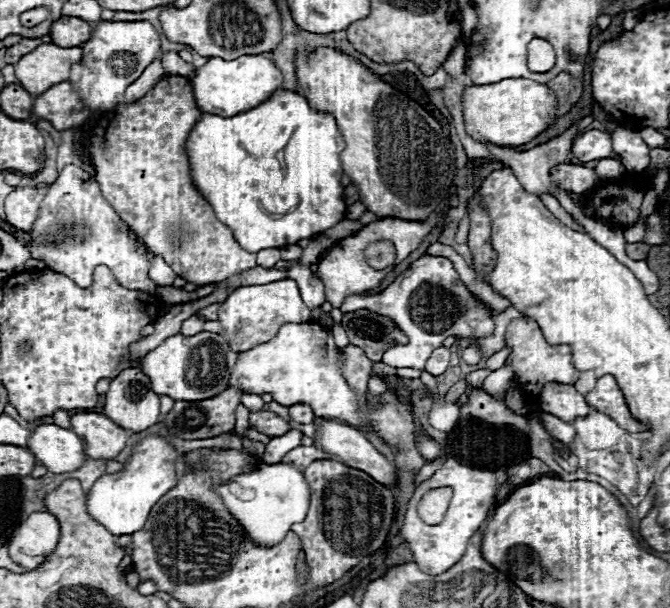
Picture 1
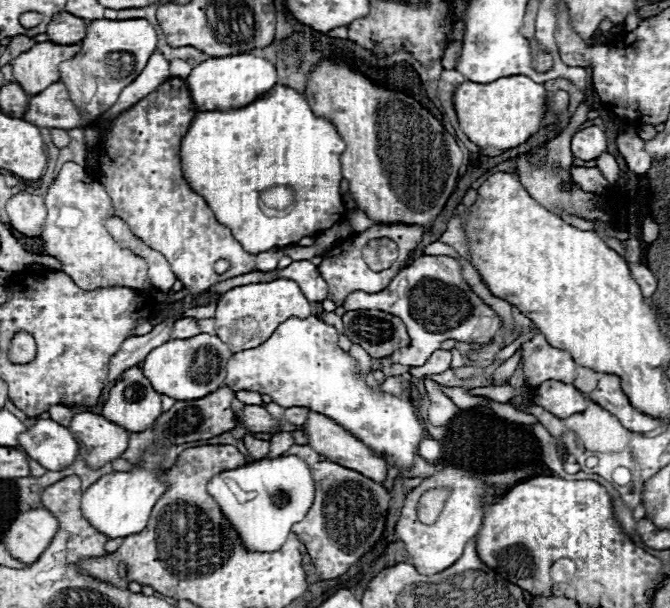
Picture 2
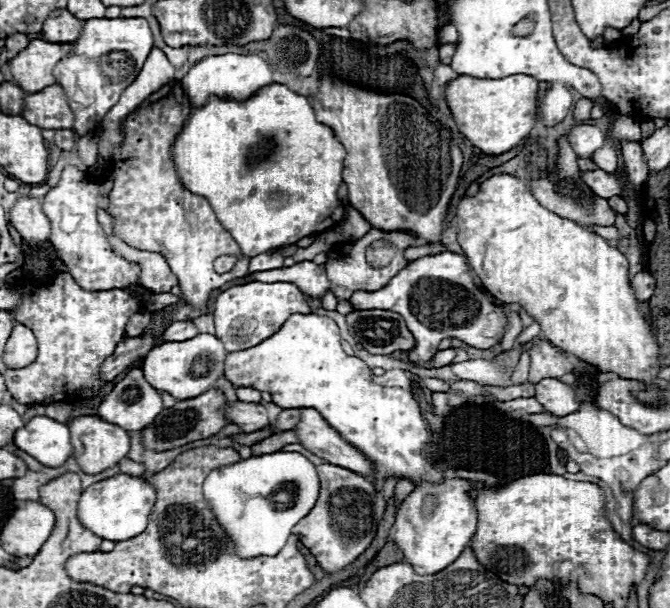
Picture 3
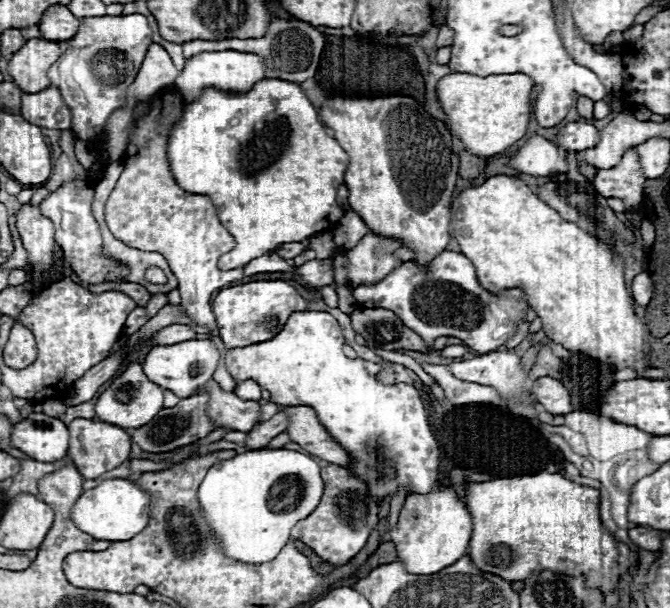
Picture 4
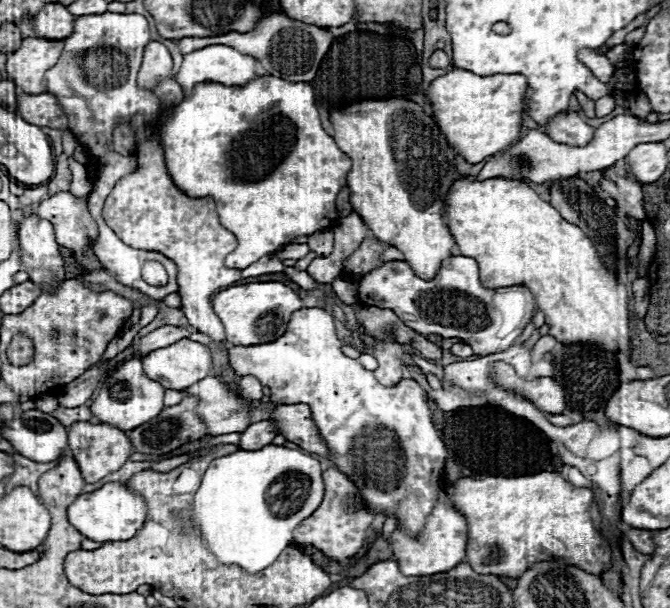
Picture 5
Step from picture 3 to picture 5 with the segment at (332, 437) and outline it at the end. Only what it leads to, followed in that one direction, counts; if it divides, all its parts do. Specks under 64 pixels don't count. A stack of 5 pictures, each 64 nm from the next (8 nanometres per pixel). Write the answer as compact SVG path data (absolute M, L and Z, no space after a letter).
M276 404L272 412L272 420L278 420L280 434L286 436L286 440L302 446L304 450L318 454L322 458L330 458L330 450L320 436L312 412L306 404Z

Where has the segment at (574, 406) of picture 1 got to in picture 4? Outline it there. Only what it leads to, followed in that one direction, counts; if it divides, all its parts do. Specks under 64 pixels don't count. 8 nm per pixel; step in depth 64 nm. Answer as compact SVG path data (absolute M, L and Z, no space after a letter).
M550 376L538 378L532 384L532 396L546 408L546 412L550 412L554 416L562 416L562 414L574 410L568 390L556 378L550 378Z

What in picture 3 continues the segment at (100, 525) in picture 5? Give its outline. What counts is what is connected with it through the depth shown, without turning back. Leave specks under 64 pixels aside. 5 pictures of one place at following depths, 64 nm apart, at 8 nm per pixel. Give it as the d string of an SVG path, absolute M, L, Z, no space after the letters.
M116 474L88 486L78 502L78 520L104 540L128 540L142 534L148 526L148 516L156 502L156 490L144 476Z

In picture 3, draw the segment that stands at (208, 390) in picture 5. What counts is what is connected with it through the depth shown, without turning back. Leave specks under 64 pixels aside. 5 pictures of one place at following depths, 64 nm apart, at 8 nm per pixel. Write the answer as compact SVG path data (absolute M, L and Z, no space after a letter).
M228 402L226 414L230 416L232 424L240 426L242 432L256 432L270 426L268 412L262 404L246 404L246 402Z

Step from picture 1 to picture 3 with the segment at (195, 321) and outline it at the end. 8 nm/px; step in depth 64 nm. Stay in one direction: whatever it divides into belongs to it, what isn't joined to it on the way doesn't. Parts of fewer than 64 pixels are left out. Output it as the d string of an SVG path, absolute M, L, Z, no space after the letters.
M190 320L184 322L172 322L166 330L164 330L164 340L166 342L182 342L182 340L190 340L198 334L196 326Z

